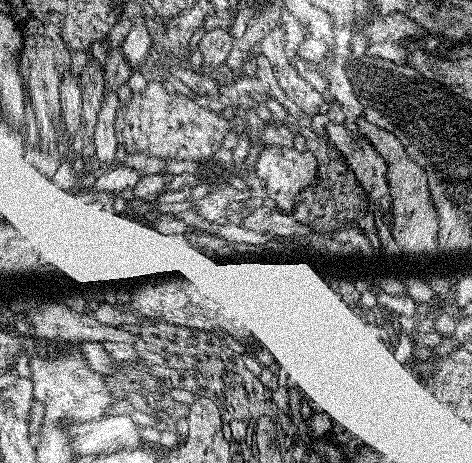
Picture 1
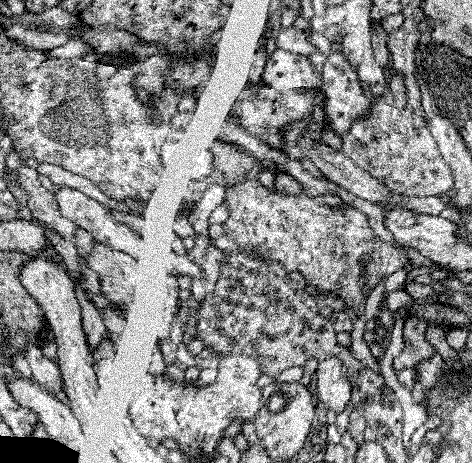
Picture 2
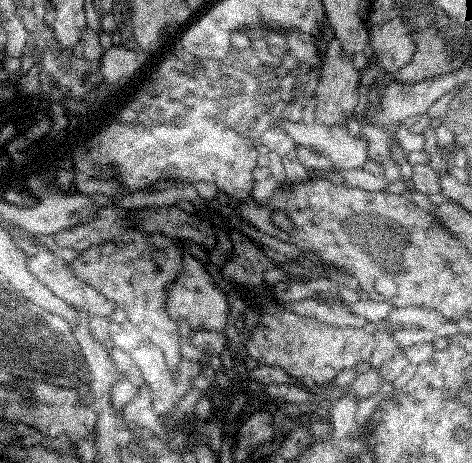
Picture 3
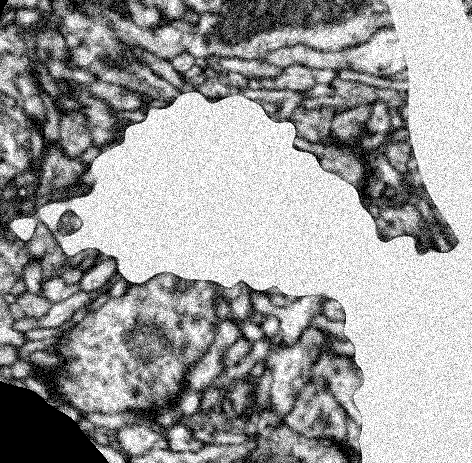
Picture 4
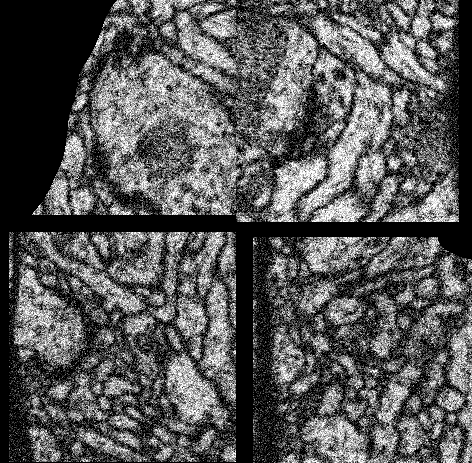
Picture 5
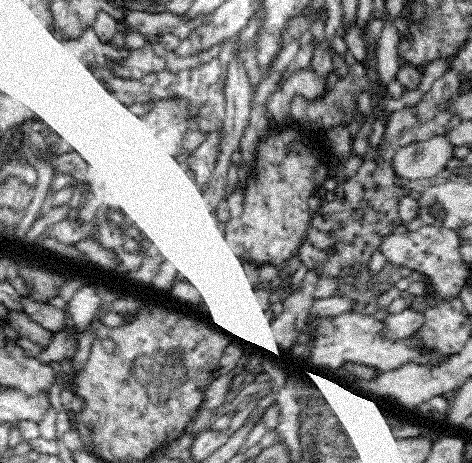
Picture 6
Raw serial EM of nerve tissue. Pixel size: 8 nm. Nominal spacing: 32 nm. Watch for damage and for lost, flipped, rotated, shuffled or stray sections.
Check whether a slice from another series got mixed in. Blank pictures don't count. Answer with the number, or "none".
none

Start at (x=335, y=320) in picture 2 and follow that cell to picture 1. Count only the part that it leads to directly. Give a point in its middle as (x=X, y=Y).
(x=267, y=377)

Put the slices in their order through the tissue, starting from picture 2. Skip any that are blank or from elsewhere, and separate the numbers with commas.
2, 3, 1, 6, 5, 4

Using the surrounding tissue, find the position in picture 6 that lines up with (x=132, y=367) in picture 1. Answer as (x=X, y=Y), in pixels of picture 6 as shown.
(x=342, y=291)

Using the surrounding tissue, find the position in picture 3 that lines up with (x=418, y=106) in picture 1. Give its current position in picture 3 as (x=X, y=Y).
(x=8, y=331)

